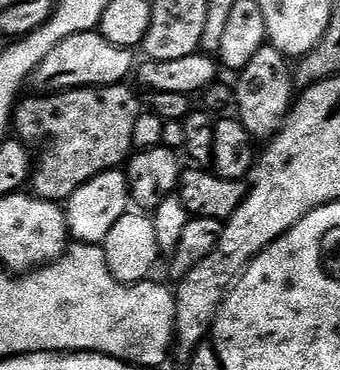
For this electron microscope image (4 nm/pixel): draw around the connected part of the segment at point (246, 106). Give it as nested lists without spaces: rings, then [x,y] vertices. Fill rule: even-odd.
[[[266,46],[258,50],[254,58],[250,58],[250,66],[241,70],[237,80],[240,81],[234,84],[234,108],[240,111],[238,119],[253,138],[261,142],[267,141],[280,131],[282,121],[294,104],[294,72],[289,57],[277,48]]]

